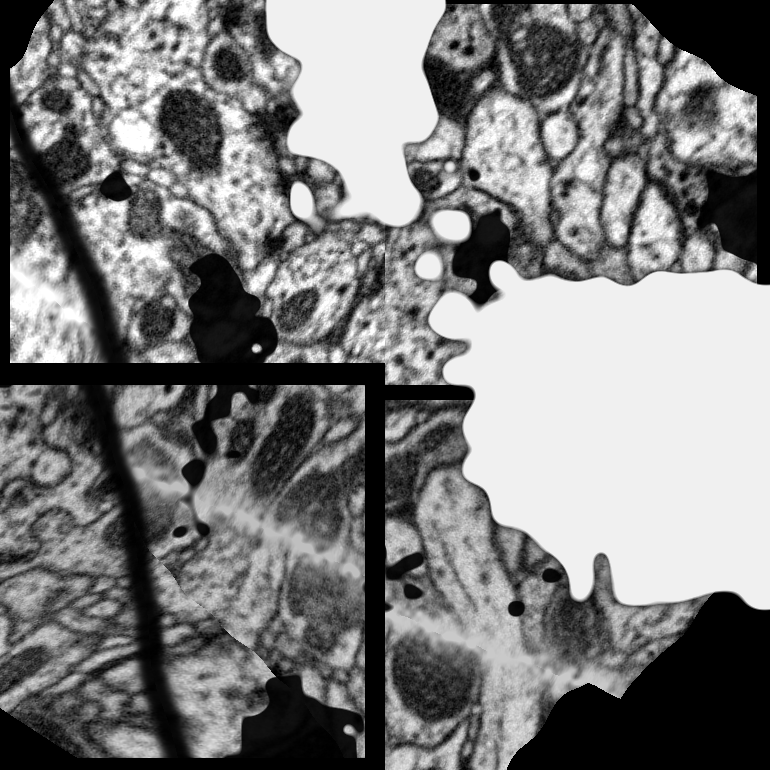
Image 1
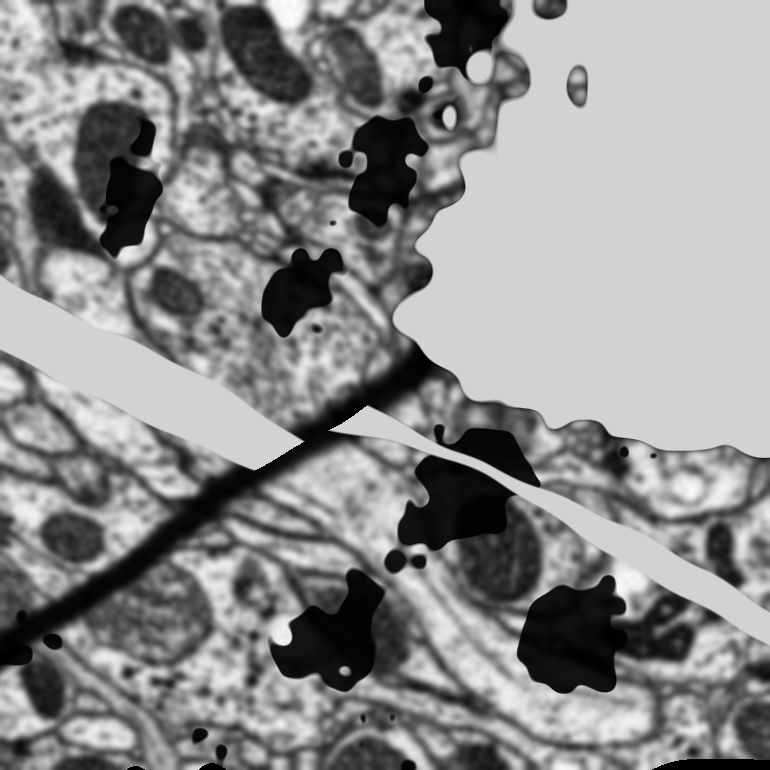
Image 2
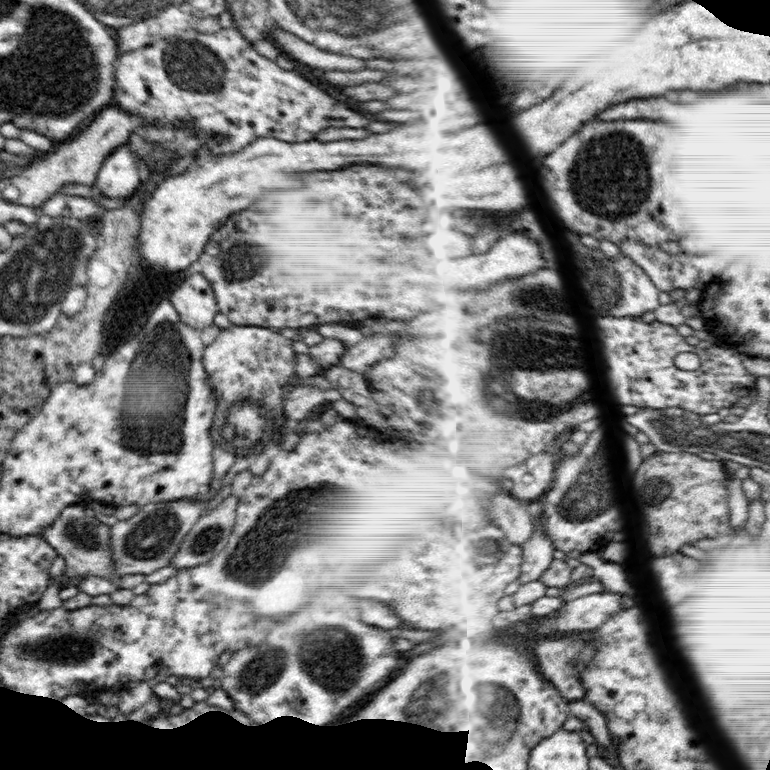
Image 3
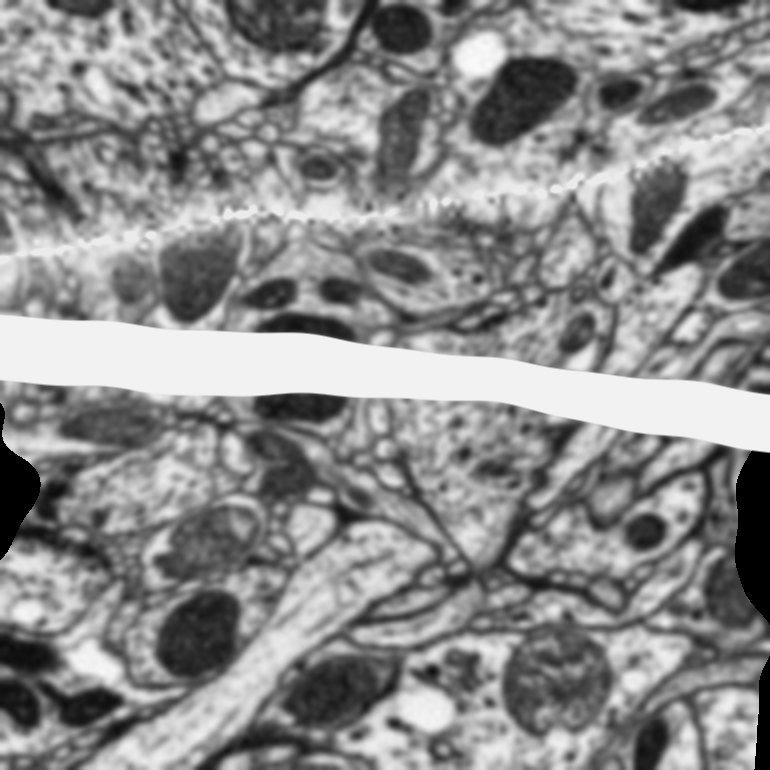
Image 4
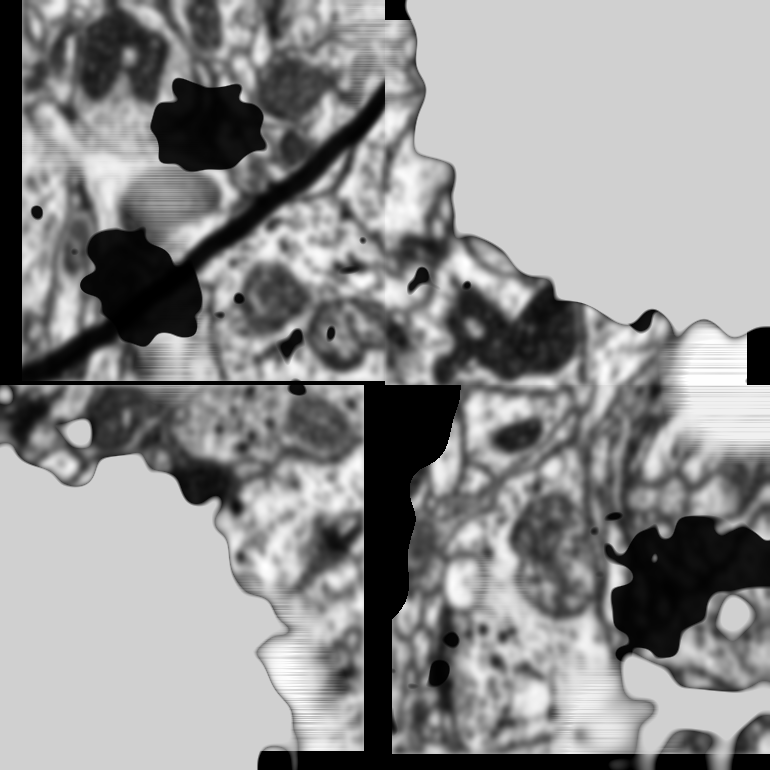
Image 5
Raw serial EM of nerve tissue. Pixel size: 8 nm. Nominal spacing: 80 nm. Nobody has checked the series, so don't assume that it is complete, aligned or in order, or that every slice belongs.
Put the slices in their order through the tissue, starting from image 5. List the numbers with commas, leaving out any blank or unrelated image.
5, 1, 4, 2, 3

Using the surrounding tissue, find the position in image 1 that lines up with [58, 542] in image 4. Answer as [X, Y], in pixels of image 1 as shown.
[178, 646]

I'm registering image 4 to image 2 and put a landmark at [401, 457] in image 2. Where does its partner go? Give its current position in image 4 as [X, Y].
[301, 546]

